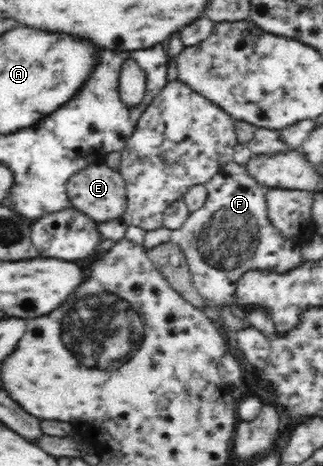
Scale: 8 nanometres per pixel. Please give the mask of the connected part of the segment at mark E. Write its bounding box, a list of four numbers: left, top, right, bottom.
[67,163,128,222]

